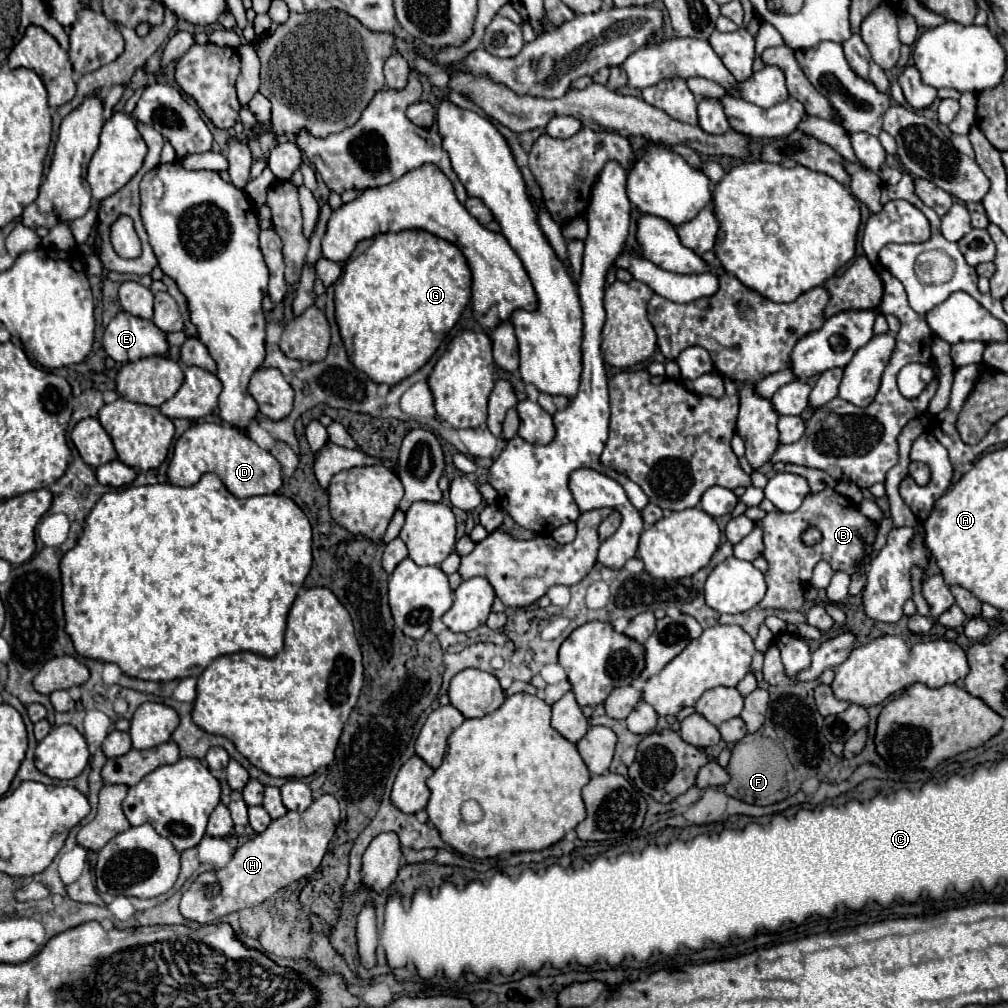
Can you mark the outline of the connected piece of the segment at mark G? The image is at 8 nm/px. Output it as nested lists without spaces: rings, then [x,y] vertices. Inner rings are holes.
[[[402,230],[378,234],[362,240],[348,262],[344,264],[340,280],[334,284],[336,322],[350,362],[366,372],[376,384],[394,386],[420,370],[436,348],[442,344],[450,328],[458,322],[472,292],[472,272],[464,252],[426,230]]]

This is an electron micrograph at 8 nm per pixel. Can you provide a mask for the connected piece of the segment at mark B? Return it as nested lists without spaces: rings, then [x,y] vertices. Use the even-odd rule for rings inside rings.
[[[832,488],[818,494],[808,494],[796,512],[766,514],[760,524],[764,526],[764,558],[770,564],[766,572],[768,592],[758,604],[760,608],[800,610],[804,604],[804,586],[808,584],[810,574],[820,560],[826,560],[834,571],[852,572],[854,566],[864,558],[866,546],[870,546],[876,538],[876,524],[860,514],[852,500]],[[808,528],[818,528],[822,534],[822,540],[814,546],[802,544],[802,534]]]

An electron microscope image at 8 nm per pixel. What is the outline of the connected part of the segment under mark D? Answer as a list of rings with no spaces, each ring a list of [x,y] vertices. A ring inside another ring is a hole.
[[[194,424],[176,440],[174,456],[168,464],[170,484],[188,488],[194,486],[206,472],[214,472],[238,498],[274,494],[282,486],[282,470],[278,460],[230,424]]]

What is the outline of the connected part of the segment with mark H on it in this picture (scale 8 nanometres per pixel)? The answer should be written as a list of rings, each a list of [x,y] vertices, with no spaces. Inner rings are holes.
[[[322,794],[304,812],[286,812],[282,818],[272,820],[272,824],[264,832],[260,832],[252,840],[244,842],[232,854],[230,862],[224,868],[220,868],[216,872],[214,870],[202,872],[192,882],[192,886],[184,892],[184,896],[180,900],[182,916],[188,918],[188,920],[194,920],[198,924],[210,924],[210,922],[216,922],[218,918],[222,918],[222,916],[226,916],[230,912],[258,906],[264,900],[268,900],[274,892],[288,886],[290,882],[296,882],[296,880],[300,880],[304,876],[312,874],[320,866],[320,862],[322,862],[322,858],[326,854],[328,842],[332,840],[338,822],[340,822],[340,806],[338,806],[338,800],[332,794]]]

